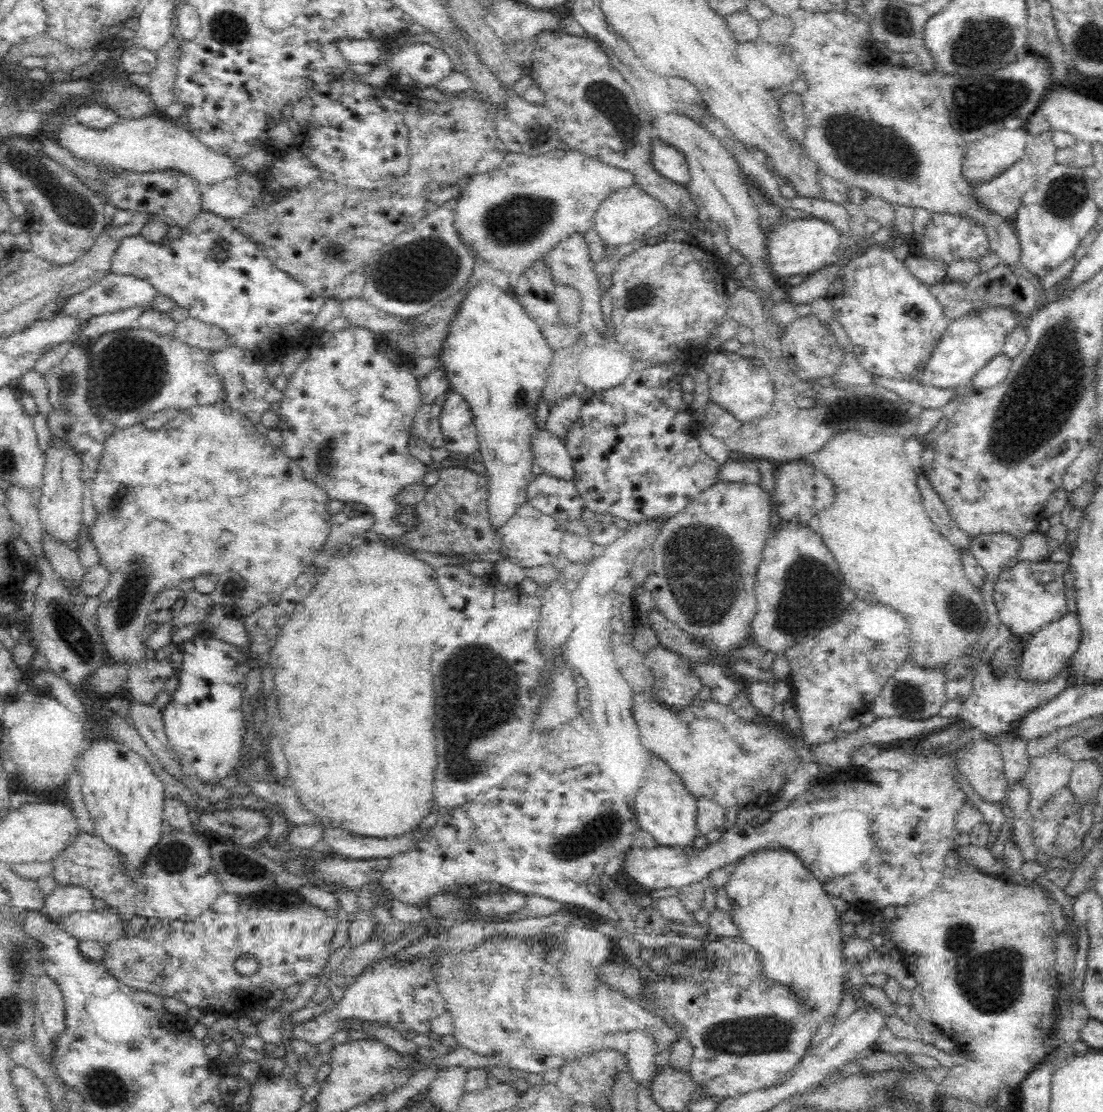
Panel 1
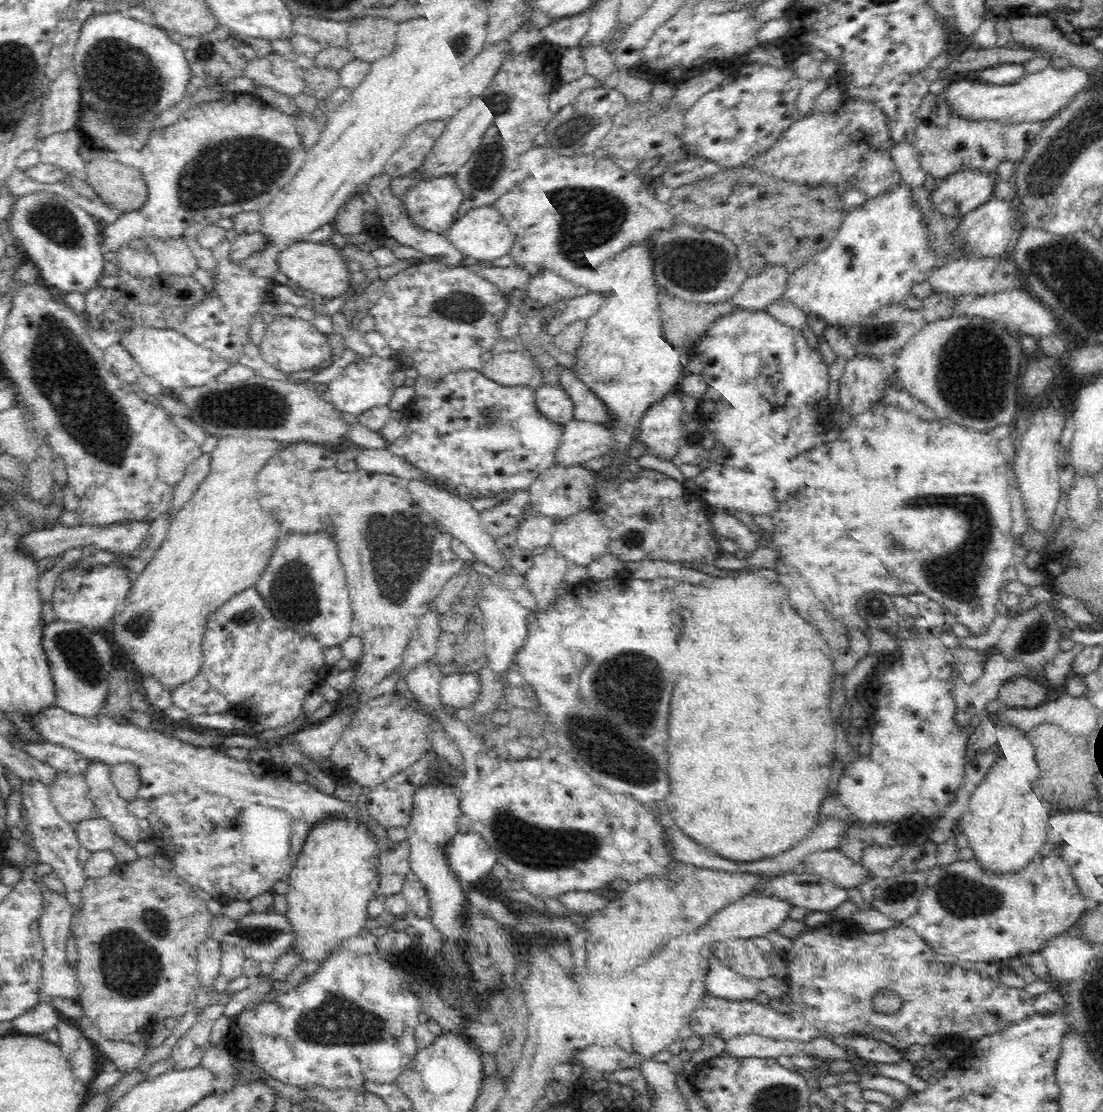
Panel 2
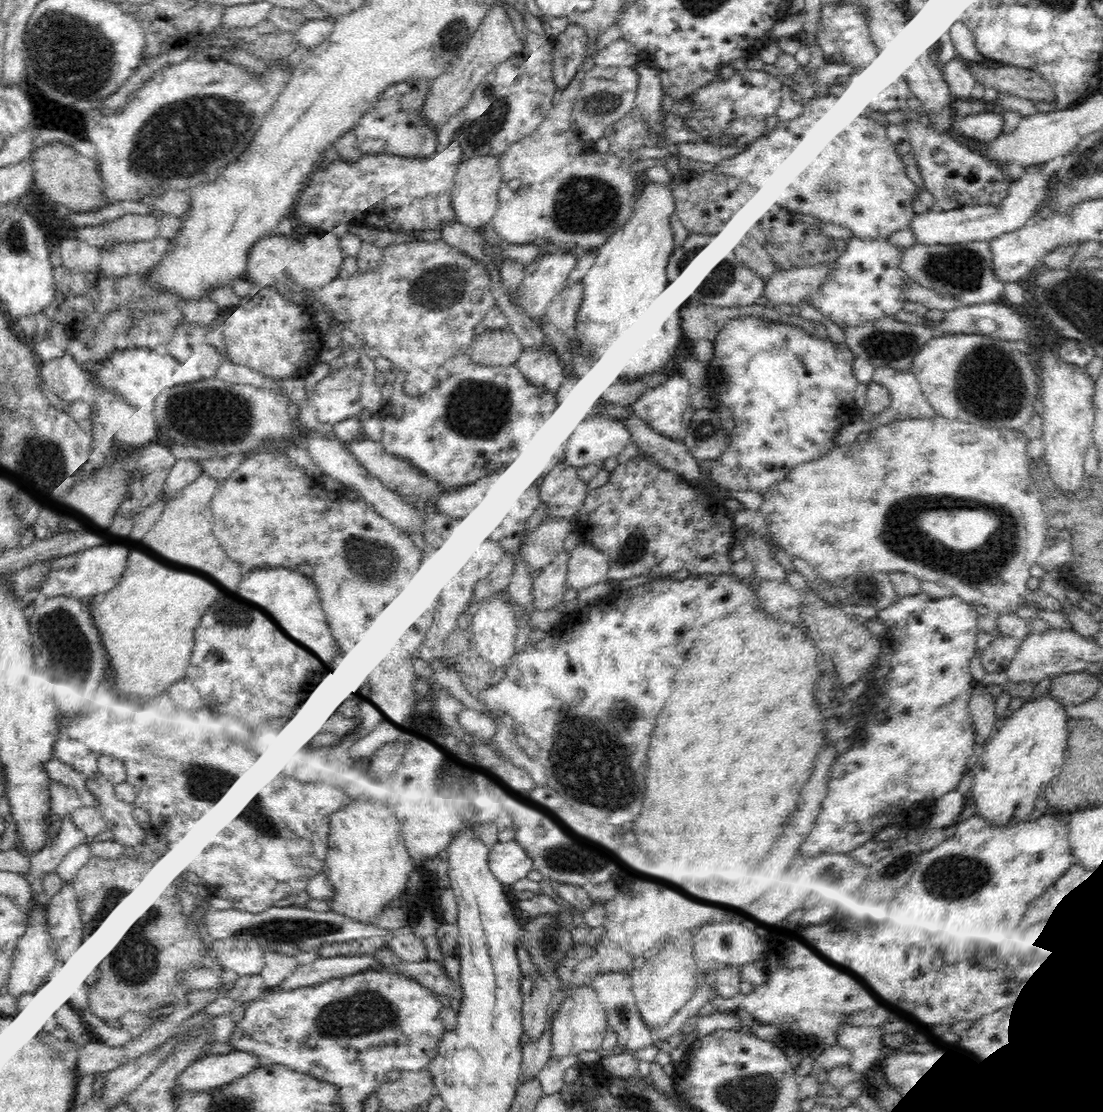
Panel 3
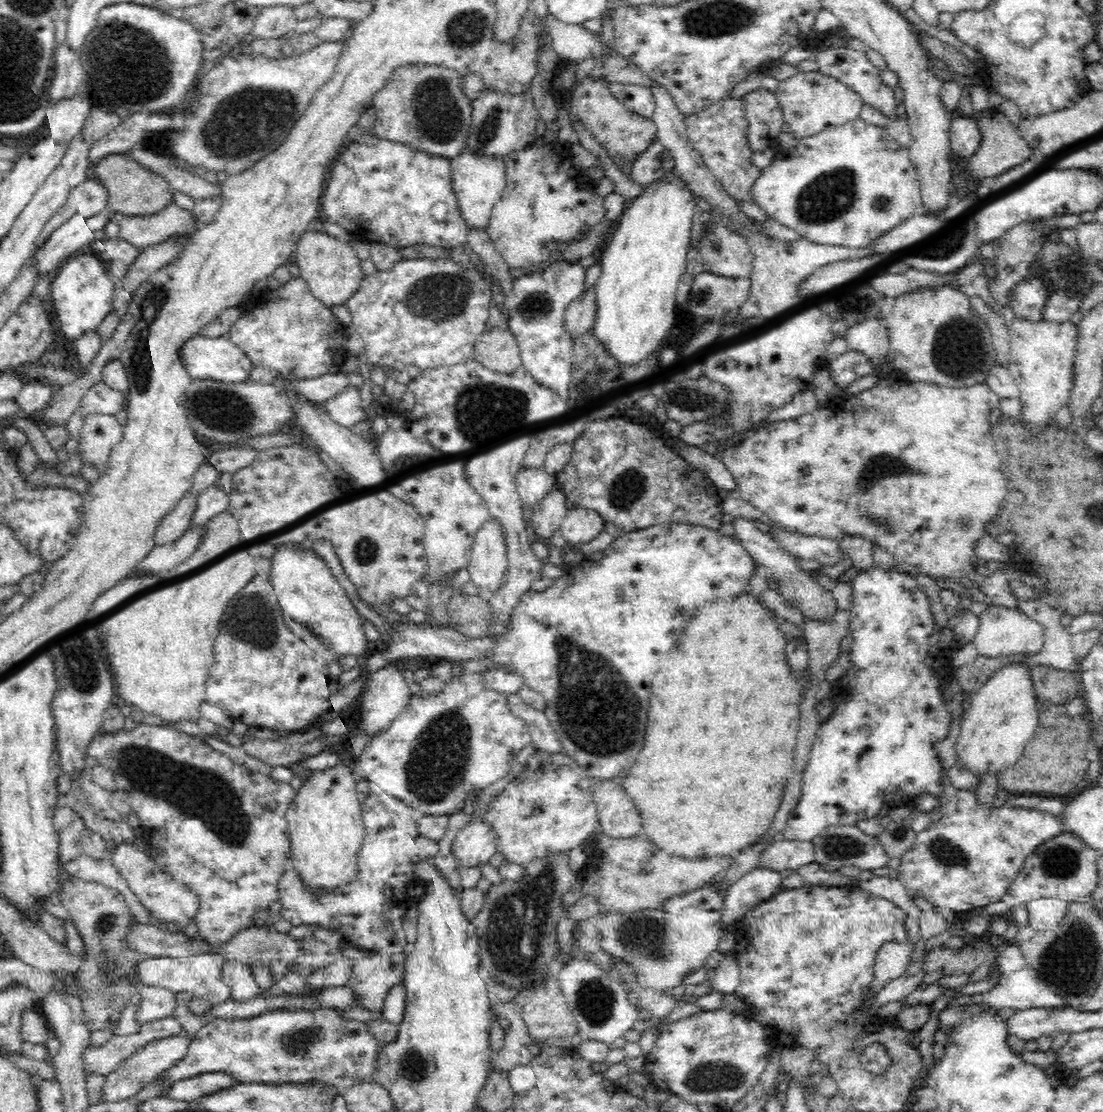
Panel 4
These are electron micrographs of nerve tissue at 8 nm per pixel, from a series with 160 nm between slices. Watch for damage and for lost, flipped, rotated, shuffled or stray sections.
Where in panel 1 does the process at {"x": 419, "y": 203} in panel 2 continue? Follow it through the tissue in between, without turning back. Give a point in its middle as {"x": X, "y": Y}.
{"x": 669, "y": 163}

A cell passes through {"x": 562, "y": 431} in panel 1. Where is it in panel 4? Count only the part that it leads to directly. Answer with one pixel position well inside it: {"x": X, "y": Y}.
{"x": 536, "y": 307}

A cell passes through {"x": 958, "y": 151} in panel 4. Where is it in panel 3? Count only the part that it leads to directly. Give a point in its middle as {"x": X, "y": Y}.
{"x": 985, "y": 127}

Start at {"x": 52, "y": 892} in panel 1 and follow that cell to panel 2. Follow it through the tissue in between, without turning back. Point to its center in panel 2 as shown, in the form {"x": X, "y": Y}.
{"x": 1066, "y": 957}

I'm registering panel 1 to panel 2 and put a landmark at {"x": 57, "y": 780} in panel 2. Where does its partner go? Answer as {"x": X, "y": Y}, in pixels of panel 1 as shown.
{"x": 1057, "y": 779}

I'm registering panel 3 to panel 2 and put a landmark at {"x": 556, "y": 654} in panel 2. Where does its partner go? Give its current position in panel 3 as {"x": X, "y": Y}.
{"x": 550, "y": 692}

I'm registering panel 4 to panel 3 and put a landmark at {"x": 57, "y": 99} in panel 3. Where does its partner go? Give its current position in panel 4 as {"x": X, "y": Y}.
{"x": 113, "y": 100}

